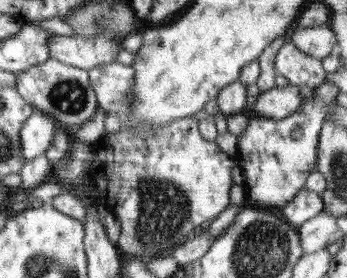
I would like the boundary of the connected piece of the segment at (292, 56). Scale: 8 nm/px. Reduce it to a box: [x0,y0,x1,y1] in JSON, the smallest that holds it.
[275,39,327,88]

